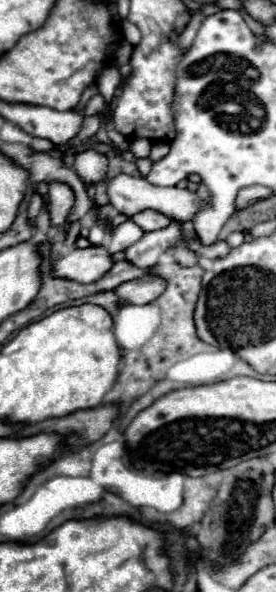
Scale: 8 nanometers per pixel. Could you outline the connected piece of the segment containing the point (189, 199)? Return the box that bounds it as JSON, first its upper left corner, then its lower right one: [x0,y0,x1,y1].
[108,174,210,222]

